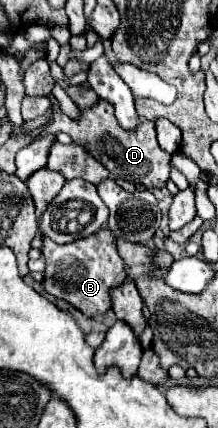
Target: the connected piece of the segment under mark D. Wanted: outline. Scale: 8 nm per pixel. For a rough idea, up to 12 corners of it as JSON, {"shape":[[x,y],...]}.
{"shape":[[101,97],[77,119],[53,103],[31,143],[59,131],[113,177],[161,189],[171,155],[155,123],[123,131]]}

